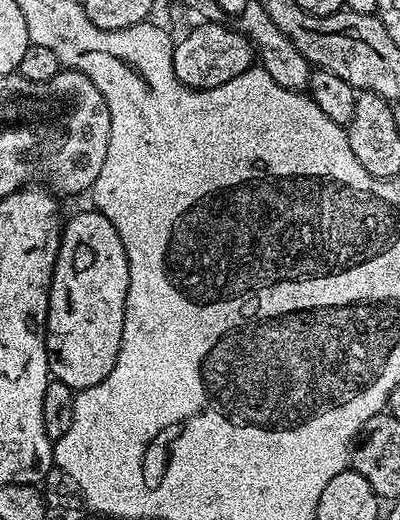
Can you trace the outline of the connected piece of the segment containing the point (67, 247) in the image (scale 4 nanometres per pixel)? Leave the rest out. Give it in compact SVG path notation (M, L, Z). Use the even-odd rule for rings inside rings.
M95 211L89 213L76 213L72 218L63 222L60 231L60 246L58 247L58 259L54 267L52 276L52 286L48 296L48 323L44 326L44 342L48 352L48 372L55 380L66 383L74 391L94 387L94 383L102 383L110 371L114 371L114 363L118 359L118 347L122 343L122 327L124 326L124 316L126 315L126 287L130 287L130 267L126 259L126 247L122 247L122 239L118 239L118 231L106 219L106 215Z

